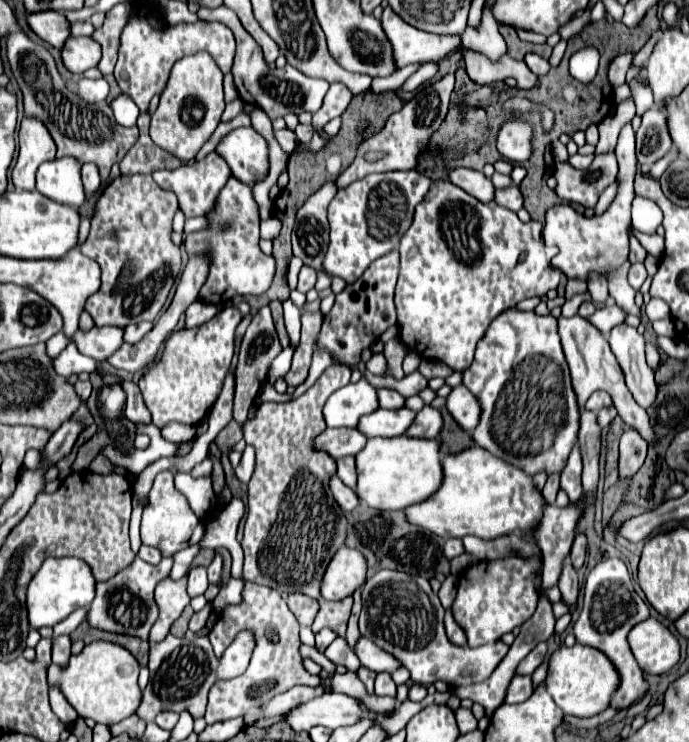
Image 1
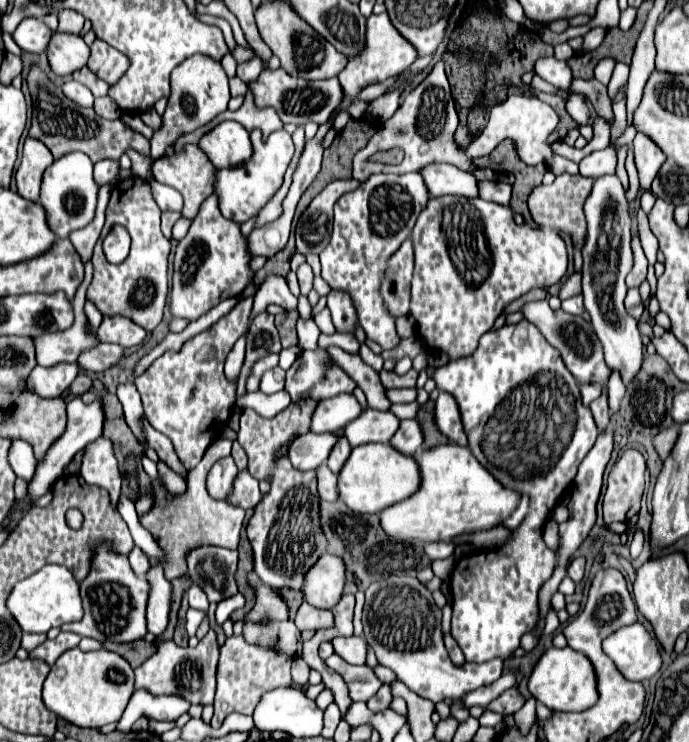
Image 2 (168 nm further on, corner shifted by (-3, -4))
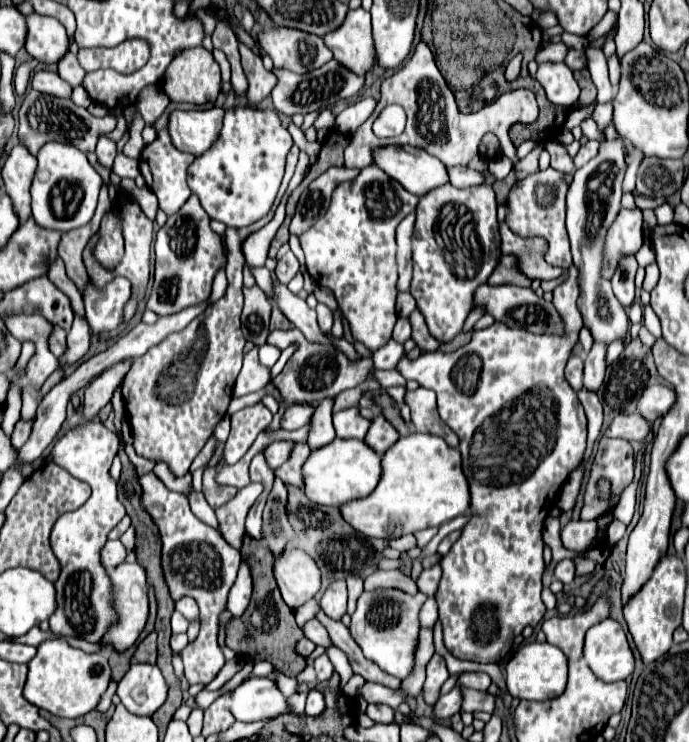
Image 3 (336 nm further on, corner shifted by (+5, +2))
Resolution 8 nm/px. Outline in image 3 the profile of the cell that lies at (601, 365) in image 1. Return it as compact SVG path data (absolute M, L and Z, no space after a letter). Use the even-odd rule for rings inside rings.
M501 284L501 286L479 286L477 294L473 294L473 310L475 308L483 308L485 314L491 314L495 318L495 322L503 322L509 328L525 328L529 332L535 334L559 334L563 330L561 326L561 318L557 314L557 310L553 308L551 302L545 302L541 296L537 296L531 288L521 288L521 286L513 286L513 284Z

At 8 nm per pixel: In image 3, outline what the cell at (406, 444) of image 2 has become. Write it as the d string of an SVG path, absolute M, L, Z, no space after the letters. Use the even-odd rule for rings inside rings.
M377 416L369 426L365 442L369 448L377 450L377 454L383 454L389 446L393 446L393 442L397 442L397 438L399 438L397 430L383 416Z

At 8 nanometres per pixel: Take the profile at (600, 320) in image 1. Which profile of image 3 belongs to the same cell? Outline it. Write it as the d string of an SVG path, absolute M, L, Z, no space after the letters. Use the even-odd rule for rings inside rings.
M621 258L617 264L617 270L611 278L611 286L613 286L613 294L617 296L617 300L629 308L633 304L635 298L635 272L637 272L637 260L635 258Z

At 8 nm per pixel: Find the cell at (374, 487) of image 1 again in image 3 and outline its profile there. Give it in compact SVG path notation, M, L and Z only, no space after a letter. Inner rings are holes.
M335 438L327 446L311 450L303 466L303 492L315 504L341 506L349 500L363 498L373 492L381 478L381 456L363 440Z

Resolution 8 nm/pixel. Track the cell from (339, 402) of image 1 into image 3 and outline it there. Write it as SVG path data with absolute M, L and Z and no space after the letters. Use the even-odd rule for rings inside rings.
M309 404L305 406L291 406L285 410L285 414L281 416L281 430L297 430L305 424L309 424L313 414L313 408Z

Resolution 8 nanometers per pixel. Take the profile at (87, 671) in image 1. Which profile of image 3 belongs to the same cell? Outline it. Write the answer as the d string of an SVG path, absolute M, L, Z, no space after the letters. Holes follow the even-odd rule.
M63 638L43 640L37 646L37 654L27 666L29 672L23 696L33 706L61 718L79 718L95 710L101 694L107 690L107 684L111 680L111 668L105 654L85 654L83 650L69 646L69 642Z

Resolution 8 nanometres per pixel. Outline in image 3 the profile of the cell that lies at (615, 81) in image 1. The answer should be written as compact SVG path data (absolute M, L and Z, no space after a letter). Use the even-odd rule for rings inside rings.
M569 50L567 56L565 56L565 64L567 64L571 70L583 70L583 68L587 66L587 60L585 60L585 54L583 54L583 52Z

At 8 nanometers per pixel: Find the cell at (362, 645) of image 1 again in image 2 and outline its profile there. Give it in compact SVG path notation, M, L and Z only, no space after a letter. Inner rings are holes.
M349 636L349 638L333 638L335 652L347 660L349 664L365 664L367 662L367 642L359 636Z

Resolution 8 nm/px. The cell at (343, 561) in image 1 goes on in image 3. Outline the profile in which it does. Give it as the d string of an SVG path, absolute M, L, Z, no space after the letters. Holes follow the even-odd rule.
M285 548L273 562L273 576L289 608L311 600L321 588L321 572L303 550Z

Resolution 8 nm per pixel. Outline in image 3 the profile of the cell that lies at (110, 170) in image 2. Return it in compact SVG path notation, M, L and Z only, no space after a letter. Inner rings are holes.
M101 136L99 142L97 142L97 158L99 158L99 162L101 162L103 166L111 168L115 156L117 156L117 144L115 144L111 138Z

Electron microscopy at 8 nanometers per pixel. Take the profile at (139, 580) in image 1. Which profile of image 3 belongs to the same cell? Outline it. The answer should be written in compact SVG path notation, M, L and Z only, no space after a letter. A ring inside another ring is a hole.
M99 420L75 426L61 436L51 448L51 458L63 466L75 478L91 486L89 500L75 512L59 516L51 530L51 548L61 564L61 574L55 582L57 610L49 618L49 630L57 636L83 638L87 642L99 642L109 624L115 622L111 608L111 580L101 566L99 550L107 542L107 534L125 516L123 504L117 500L117 482L111 478L109 468L117 454L117 436L107 430Z

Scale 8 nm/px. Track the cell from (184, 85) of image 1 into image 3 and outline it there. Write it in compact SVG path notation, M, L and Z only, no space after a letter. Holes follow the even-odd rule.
M203 46L183 50L177 58L173 58L173 62L163 74L163 92L173 102L187 102L187 104L215 102L221 92L221 72L213 54Z

